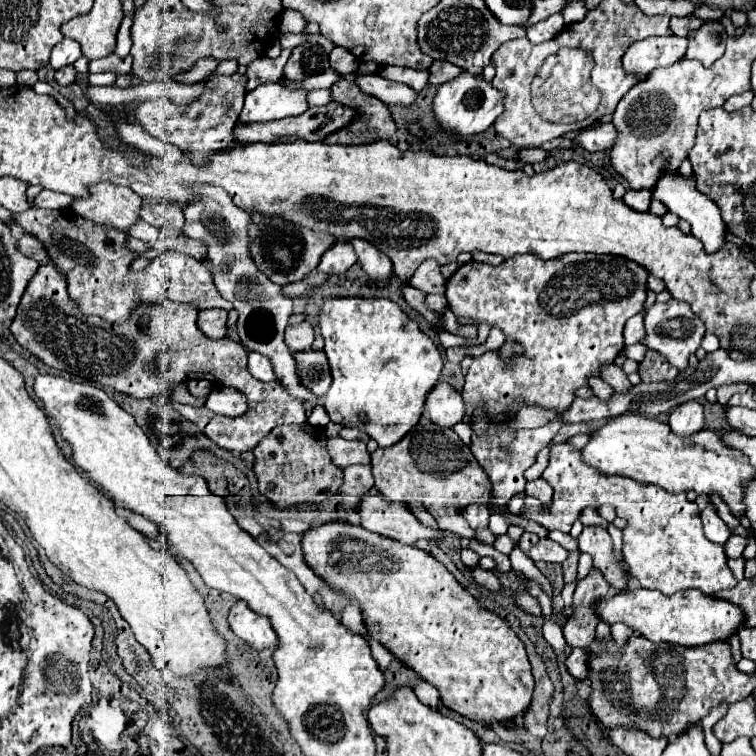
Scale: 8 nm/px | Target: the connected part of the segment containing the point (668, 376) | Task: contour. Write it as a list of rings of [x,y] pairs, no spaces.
[[[646,351],[646,357],[640,361],[638,373],[640,373],[640,377],[642,377],[644,383],[652,383],[652,381],[674,381],[674,377],[678,377],[678,369],[674,369],[656,351]]]

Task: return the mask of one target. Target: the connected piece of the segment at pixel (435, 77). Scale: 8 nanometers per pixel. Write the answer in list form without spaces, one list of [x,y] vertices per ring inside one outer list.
[[[434,61],[434,65],[430,67],[430,83],[442,85],[452,81],[452,77],[458,77],[460,73],[464,73],[464,69],[450,65],[450,61]]]

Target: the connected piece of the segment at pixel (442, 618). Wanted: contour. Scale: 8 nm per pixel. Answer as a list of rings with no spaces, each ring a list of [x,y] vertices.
[[[328,521],[304,531],[302,551],[304,561],[320,579],[332,589],[358,601],[360,611],[366,617],[368,639],[382,643],[394,657],[434,685],[448,709],[480,723],[508,723],[514,715],[526,711],[532,699],[534,679],[524,643],[506,621],[480,607],[472,593],[466,591],[430,553],[344,521]]]

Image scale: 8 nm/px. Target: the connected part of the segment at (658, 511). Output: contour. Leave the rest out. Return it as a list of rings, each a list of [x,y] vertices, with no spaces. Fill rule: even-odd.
[[[566,443],[550,447],[550,463],[542,473],[542,479],[554,489],[552,507],[524,509],[522,515],[550,531],[558,529],[562,533],[570,533],[572,523],[588,505],[614,505],[616,515],[626,519],[626,529],[622,529],[624,563],[628,573],[634,575],[644,589],[658,589],[660,593],[672,595],[694,587],[712,595],[738,583],[726,563],[724,545],[714,545],[706,539],[700,509],[696,501],[688,501],[684,493],[666,493],[666,489],[658,489],[658,485],[642,485],[628,477],[606,477],[584,465],[578,451]]]

